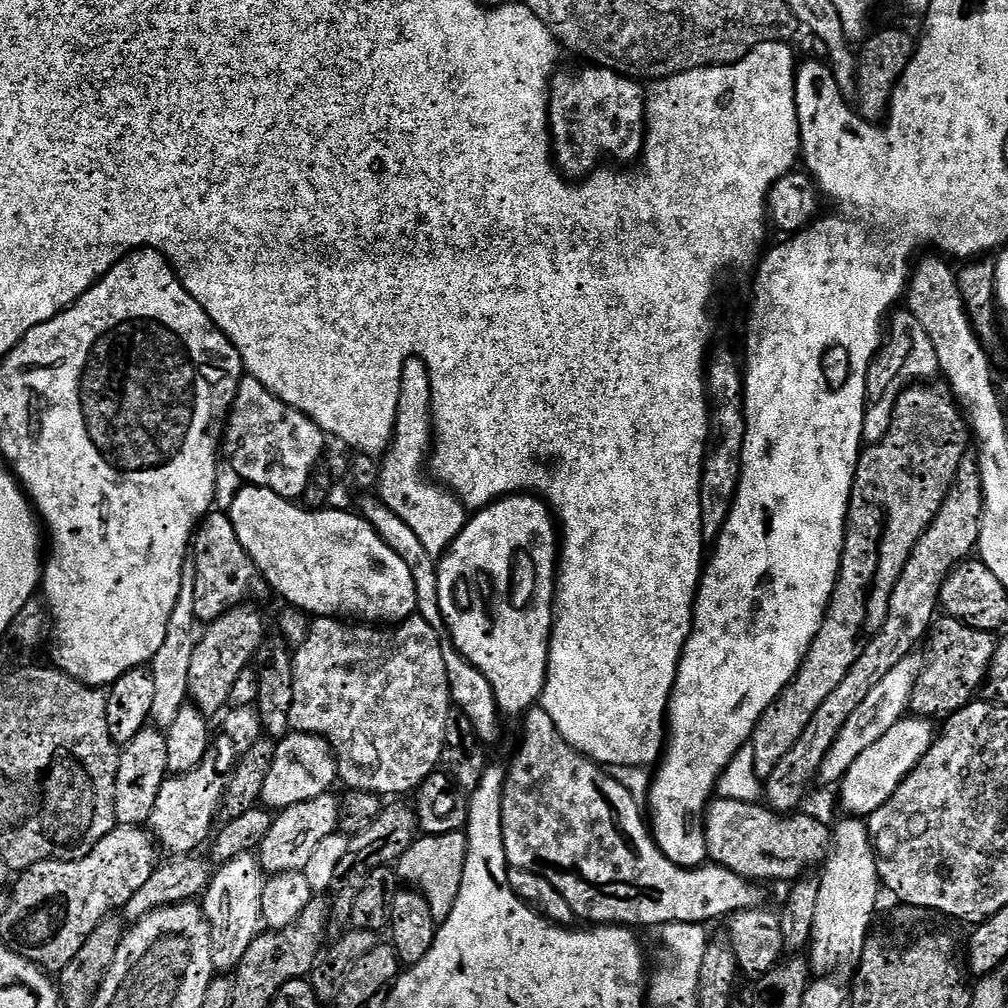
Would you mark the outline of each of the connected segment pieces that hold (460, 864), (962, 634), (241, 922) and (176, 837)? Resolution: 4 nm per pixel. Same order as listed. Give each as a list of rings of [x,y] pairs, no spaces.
[[[451,832],[441,836],[421,835],[402,854],[394,865],[394,871],[405,885],[426,898],[426,906],[437,922],[450,918],[454,902],[458,902],[458,890],[462,890],[462,870],[466,866],[468,838],[464,832]]]
[[[955,618],[937,619],[926,637],[928,657],[925,655],[922,660],[920,677],[914,686],[910,703],[911,711],[920,718],[933,718],[932,716],[947,718],[958,710],[962,710],[968,704],[973,703],[977,699],[978,693],[983,689],[985,680],[988,678],[988,667],[994,658],[996,642],[997,637],[991,632],[974,630]]]
[[[251,852],[238,854],[213,871],[212,881],[204,889],[202,907],[212,928],[212,962],[217,969],[235,969],[246,950],[250,950],[250,942],[260,935],[264,923],[262,890],[265,879],[266,873],[260,867],[259,859]]]
[[[205,762],[189,772],[169,775],[164,781],[162,790],[158,790],[154,814],[150,814],[147,827],[157,845],[168,851],[169,857],[195,853],[203,844],[205,847],[209,843],[218,820],[225,783],[225,773],[220,773],[211,762]]]

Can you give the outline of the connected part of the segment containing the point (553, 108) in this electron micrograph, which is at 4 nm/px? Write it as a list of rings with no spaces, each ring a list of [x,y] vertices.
[[[584,66],[588,68],[580,68],[577,72],[557,71],[552,77],[550,85],[550,95],[548,97],[548,131],[552,134],[552,155],[557,168],[567,170],[573,174],[575,178],[588,176],[590,170],[594,170],[598,166],[598,162],[603,160],[618,160],[620,162],[628,162],[634,159],[635,155],[644,150],[644,102],[646,99],[645,91],[637,81],[631,76],[621,76],[619,72],[615,72],[613,68],[602,68],[599,66]]]

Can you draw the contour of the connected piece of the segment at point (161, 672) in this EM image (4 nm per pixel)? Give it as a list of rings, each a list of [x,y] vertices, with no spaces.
[[[195,563],[184,565],[182,574],[182,590],[178,594],[178,602],[174,606],[174,614],[170,614],[170,622],[166,626],[166,638],[158,654],[154,654],[150,671],[154,678],[154,706],[151,719],[161,729],[167,730],[178,718],[178,710],[189,703],[188,687],[190,686],[190,661],[194,658],[194,650],[198,639],[198,621],[194,614],[194,578],[196,577]]]

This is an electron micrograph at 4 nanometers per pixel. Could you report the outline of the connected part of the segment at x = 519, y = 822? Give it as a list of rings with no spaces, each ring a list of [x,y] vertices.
[[[537,706],[528,709],[522,717],[522,723],[524,723],[524,741],[521,742],[520,749],[517,750],[516,757],[512,760],[512,765],[510,763],[507,765],[504,777],[502,842],[506,850],[506,858],[511,867],[530,870],[534,874],[546,878],[546,882],[550,882],[550,886],[554,886],[554,890],[558,890],[558,894],[562,894],[562,898],[566,898],[566,902],[570,902],[573,917],[580,919],[581,916],[584,920],[593,920],[591,923],[596,926],[637,926],[636,924],[663,926],[678,922],[707,925],[708,920],[716,920],[719,916],[724,918],[733,912],[743,912],[745,908],[761,907],[760,892],[756,889],[759,887],[753,881],[745,880],[744,877],[726,870],[721,864],[705,862],[698,868],[683,868],[670,862],[670,858],[662,855],[659,846],[652,838],[649,825],[646,823],[645,813],[642,811],[641,805],[640,808],[636,805],[631,790],[622,781],[607,776],[607,774],[612,774],[605,771],[596,761],[589,760],[581,752],[573,750],[562,738],[562,734],[558,734],[554,721],[551,720],[550,714],[546,714],[544,707]]]

